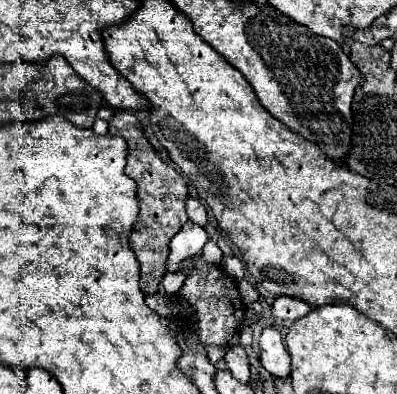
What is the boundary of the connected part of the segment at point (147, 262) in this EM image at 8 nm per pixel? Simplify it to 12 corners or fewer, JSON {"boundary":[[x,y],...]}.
{"boundary":[[116,110],[138,184],[130,248],[140,290],[156,294],[170,240],[188,222],[188,184],[160,160],[140,122]]}

